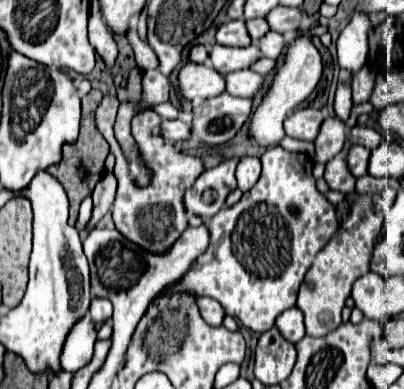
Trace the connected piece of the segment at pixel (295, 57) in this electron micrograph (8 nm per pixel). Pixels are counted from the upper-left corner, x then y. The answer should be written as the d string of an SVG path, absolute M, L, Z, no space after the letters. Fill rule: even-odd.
M319 25L310 30L306 30L304 34L296 36L290 40L290 44L286 46L286 54L282 64L276 68L274 78L268 86L268 90L264 92L262 102L258 104L258 108L252 112L250 122L248 122L248 138L260 146L260 148L268 148L278 144L286 134L282 128L282 122L288 114L292 114L296 110L298 104L302 104L318 86L320 78L322 78L322 56L318 52L318 48L312 44L312 36L320 36L329 30L328 27Z

